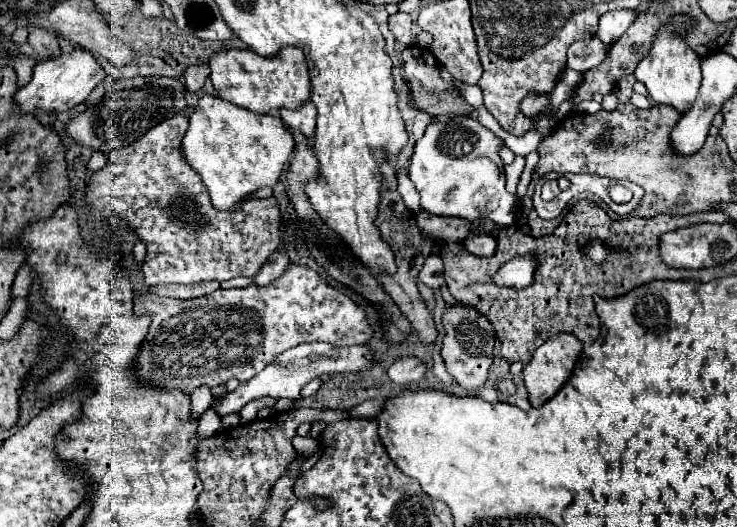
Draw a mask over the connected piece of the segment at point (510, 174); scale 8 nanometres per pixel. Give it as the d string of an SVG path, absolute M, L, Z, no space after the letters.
M516 156L514 162L504 168L504 172L506 172L506 190L508 192L516 192L516 186L520 182L520 174L524 170L524 164L526 164L524 156Z

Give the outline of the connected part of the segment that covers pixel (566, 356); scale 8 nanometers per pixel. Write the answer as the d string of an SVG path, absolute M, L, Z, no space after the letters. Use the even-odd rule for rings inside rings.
M558 334L558 336L550 338L550 340L546 340L534 352L532 360L528 364L524 364L524 370L522 370L524 384L528 388L528 400L530 400L532 408L542 406L550 396L554 396L562 388L562 384L566 382L570 370L574 368L574 362L580 356L580 352L582 352L582 344L572 334Z

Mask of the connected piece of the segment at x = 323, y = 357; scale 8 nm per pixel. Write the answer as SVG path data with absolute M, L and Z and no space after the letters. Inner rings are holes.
M310 342L310 344L298 344L296 348L290 348L282 354L276 356L276 360L272 364L268 364L262 372L258 372L252 380L242 382L234 392L226 392L224 398L220 402L212 402L210 408L216 410L216 414L220 418L224 418L226 414L232 412L240 412L250 400L262 398L262 396L272 396L272 398L298 398L300 390L304 384L308 384L310 380L322 376L322 374L338 374L338 372L358 372L366 366L370 366L372 362L372 354L366 346L348 346L348 348L340 348L334 344L326 344L326 342Z

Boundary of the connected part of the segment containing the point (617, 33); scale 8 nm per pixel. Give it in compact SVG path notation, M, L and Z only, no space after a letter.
M612 10L612 12L606 12L602 18L600 18L600 28L596 32L596 36L604 42L604 44L614 44L614 40L618 40L626 28L630 28L634 24L634 20L638 18L638 12L636 10Z

